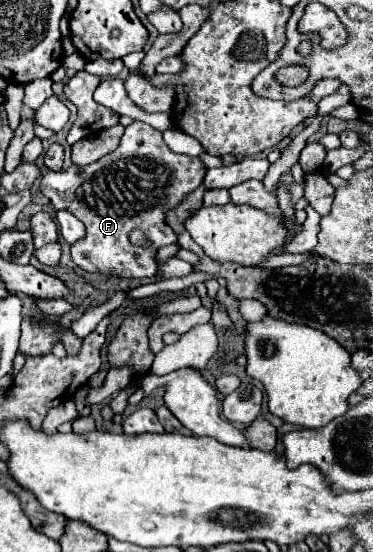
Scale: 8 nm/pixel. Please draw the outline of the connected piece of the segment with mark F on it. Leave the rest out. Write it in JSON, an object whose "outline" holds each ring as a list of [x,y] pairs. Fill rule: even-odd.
{"outline":[[[133,121],[129,127],[125,127],[119,147],[113,153],[105,155],[103,159],[85,167],[71,165],[67,171],[45,173],[41,177],[41,193],[53,203],[55,209],[67,209],[87,227],[85,239],[81,239],[75,247],[71,247],[71,259],[77,267],[89,273],[101,273],[101,275],[111,275],[121,279],[141,279],[141,277],[155,277],[157,267],[153,257],[157,249],[177,241],[177,235],[173,233],[171,227],[167,227],[163,219],[163,211],[175,207],[179,201],[185,199],[189,191],[199,187],[205,171],[207,169],[199,157],[173,153],[165,145],[161,131],[153,129],[143,121]],[[133,229],[143,231],[147,239],[151,239],[151,247],[133,247],[129,243],[129,233]]]}

